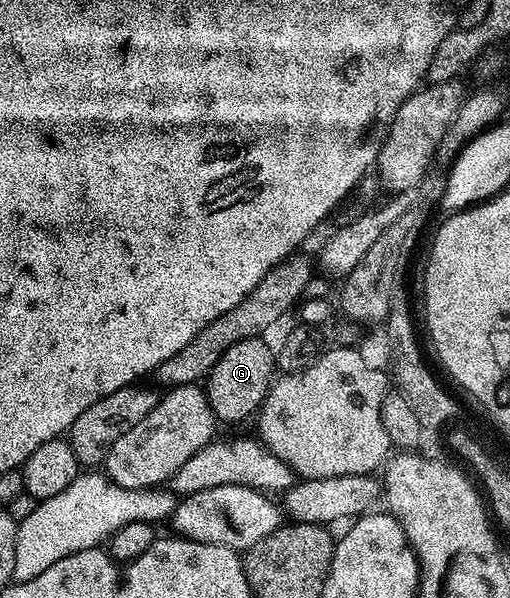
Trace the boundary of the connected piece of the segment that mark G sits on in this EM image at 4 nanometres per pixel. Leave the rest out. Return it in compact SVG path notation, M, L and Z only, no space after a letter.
M264 337L248 338L231 344L231 348L227 348L223 356L219 356L209 377L204 379L203 389L218 423L252 419L261 409L261 402L275 381L275 350L265 341Z

